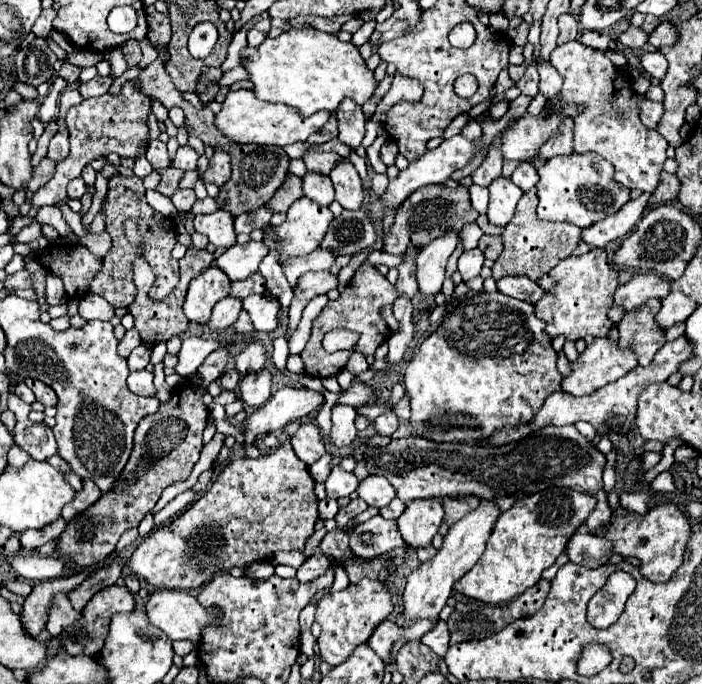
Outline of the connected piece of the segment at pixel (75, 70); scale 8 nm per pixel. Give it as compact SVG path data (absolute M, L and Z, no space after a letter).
M64 62L64 64L62 64L62 68L60 68L60 72L58 72L58 76L60 76L60 78L64 78L64 80L68 82L68 86L72 86L72 84L76 84L76 82L78 82L80 68L78 68L78 66L74 66L74 64L70 64L70 62Z

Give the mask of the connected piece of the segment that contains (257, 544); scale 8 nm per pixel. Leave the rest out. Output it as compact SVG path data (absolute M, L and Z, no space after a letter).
M290 440L272 450L266 458L236 458L224 466L214 484L206 490L196 504L192 504L182 516L172 524L160 526L150 532L136 548L130 564L124 568L122 578L136 574L156 588L170 590L196 590L210 582L216 574L230 570L234 566L244 568L246 564L270 560L278 550L284 552L304 552L306 540L314 534L314 524L318 520L318 498L314 494L314 480L308 466L298 460L290 448Z

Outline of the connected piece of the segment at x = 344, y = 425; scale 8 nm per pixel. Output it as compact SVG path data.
M334 406L332 408L330 440L336 446L348 446L356 438L354 418L356 418L356 410L352 406Z

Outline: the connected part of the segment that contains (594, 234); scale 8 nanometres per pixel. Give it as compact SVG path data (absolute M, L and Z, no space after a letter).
M644 192L640 198L628 200L616 214L606 216L604 220L596 222L594 226L582 230L582 238L592 248L604 248L608 242L626 236L636 226L636 222L642 218L642 212L644 212L646 204L649 204L650 196L650 193Z

